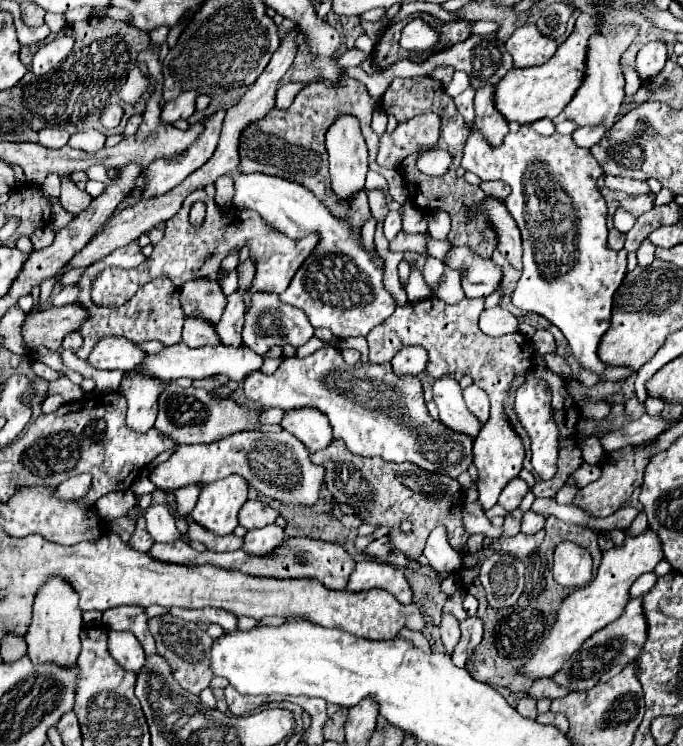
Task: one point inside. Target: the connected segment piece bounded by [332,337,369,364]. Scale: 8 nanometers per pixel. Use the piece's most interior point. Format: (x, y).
(359, 343)

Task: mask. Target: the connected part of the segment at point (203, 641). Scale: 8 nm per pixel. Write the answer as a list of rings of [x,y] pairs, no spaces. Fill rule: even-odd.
[[[170,612],[162,614],[162,616],[154,616],[148,620],[148,628],[152,632],[152,636],[158,636],[156,640],[156,648],[158,648],[158,654],[160,656],[166,656],[166,662],[170,664],[172,672],[174,672],[174,678],[178,680],[178,684],[192,692],[192,694],[200,694],[204,688],[208,688],[210,680],[212,680],[212,672],[208,668],[210,664],[210,636],[200,630],[198,624],[194,622],[184,622],[184,620],[178,620],[176,616],[172,616]]]

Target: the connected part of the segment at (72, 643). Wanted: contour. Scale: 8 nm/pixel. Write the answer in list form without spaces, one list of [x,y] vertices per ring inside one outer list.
[[[50,578],[42,588],[38,588],[38,596],[34,596],[34,616],[26,634],[28,654],[34,664],[38,662],[54,662],[60,666],[74,664],[80,652],[80,630],[82,630],[82,610],[78,608],[78,594],[66,580]]]

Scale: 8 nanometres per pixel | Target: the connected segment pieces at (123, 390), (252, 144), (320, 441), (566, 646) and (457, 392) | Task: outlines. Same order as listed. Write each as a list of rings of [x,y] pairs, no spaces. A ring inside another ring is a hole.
[[[124,376],[120,384],[120,394],[128,400],[128,426],[136,432],[146,432],[154,426],[156,414],[158,414],[158,396],[162,394],[162,388],[166,388],[166,380],[154,380],[154,376]]]
[[[344,78],[340,82],[314,82],[308,84],[298,92],[292,106],[282,110],[276,108],[270,110],[262,120],[256,120],[254,124],[246,126],[240,142],[238,142],[238,154],[240,154],[240,170],[242,172],[262,172],[270,176],[282,176],[286,180],[294,180],[296,184],[302,184],[304,188],[310,188],[330,212],[340,216],[340,220],[350,220],[354,228],[362,228],[366,220],[372,218],[370,206],[368,206],[368,190],[362,188],[354,200],[338,200],[334,192],[330,192],[330,172],[326,172],[326,146],[324,146],[324,134],[338,118],[340,114],[352,112],[358,116],[362,135],[368,148],[369,168],[381,174],[387,181],[390,196],[400,204],[409,200],[406,184],[396,170],[381,167],[376,162],[379,148],[379,137],[370,130],[370,118],[376,108],[374,98],[368,94],[368,88],[360,80]]]
[[[314,408],[290,410],[282,420],[284,430],[294,434],[310,452],[318,452],[332,444],[332,428],[326,416]]]
[[[644,530],[638,536],[632,536],[626,532],[626,540],[620,546],[612,546],[602,554],[602,562],[598,568],[598,574],[594,580],[590,580],[586,586],[576,588],[558,608],[558,620],[548,634],[546,640],[540,642],[538,652],[534,658],[522,668],[526,676],[538,680],[544,676],[554,676],[566,660],[582,646],[586,638],[590,638],[600,628],[612,624],[616,618],[622,616],[622,610],[630,602],[630,586],[634,580],[644,572],[654,572],[656,564],[662,560],[662,542],[658,540],[658,534],[654,530]]]
[[[442,376],[432,384],[432,398],[438,406],[440,422],[446,424],[450,430],[456,432],[466,432],[468,436],[476,438],[480,432],[480,422],[468,412],[464,398],[462,398],[462,388],[452,376]]]

